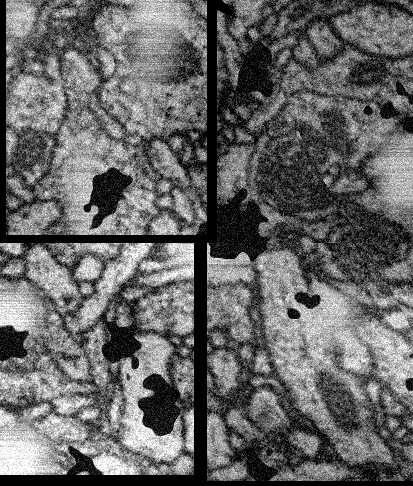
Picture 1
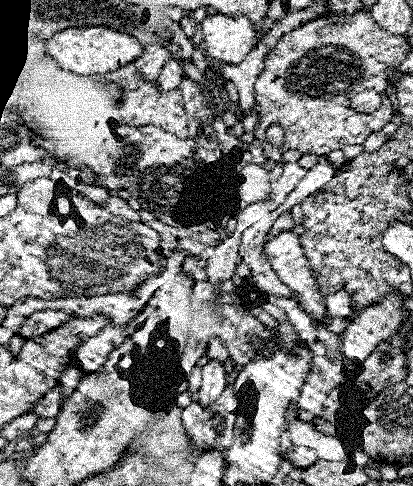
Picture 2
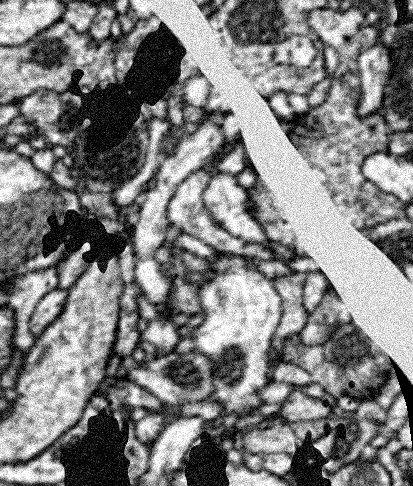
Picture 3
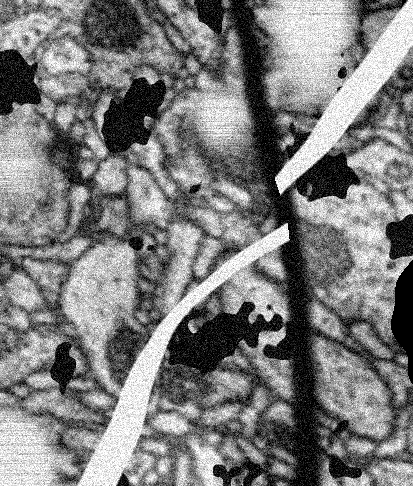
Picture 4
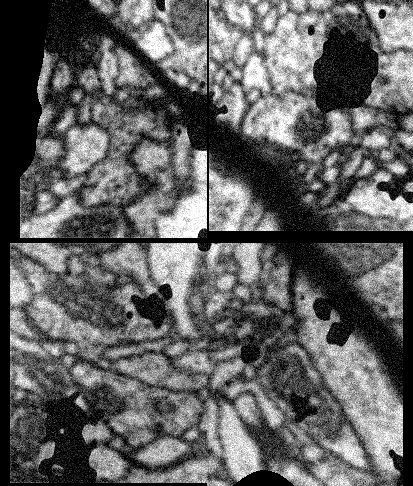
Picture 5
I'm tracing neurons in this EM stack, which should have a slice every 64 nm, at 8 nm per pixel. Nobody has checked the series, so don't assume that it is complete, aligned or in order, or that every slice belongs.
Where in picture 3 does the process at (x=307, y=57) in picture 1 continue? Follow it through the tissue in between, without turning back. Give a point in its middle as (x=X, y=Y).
(x=100, y=27)

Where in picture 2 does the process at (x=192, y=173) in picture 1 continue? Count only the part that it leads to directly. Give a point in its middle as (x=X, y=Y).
(x=254, y=183)

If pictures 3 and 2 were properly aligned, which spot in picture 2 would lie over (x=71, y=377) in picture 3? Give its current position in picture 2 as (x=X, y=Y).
(x=119, y=416)

